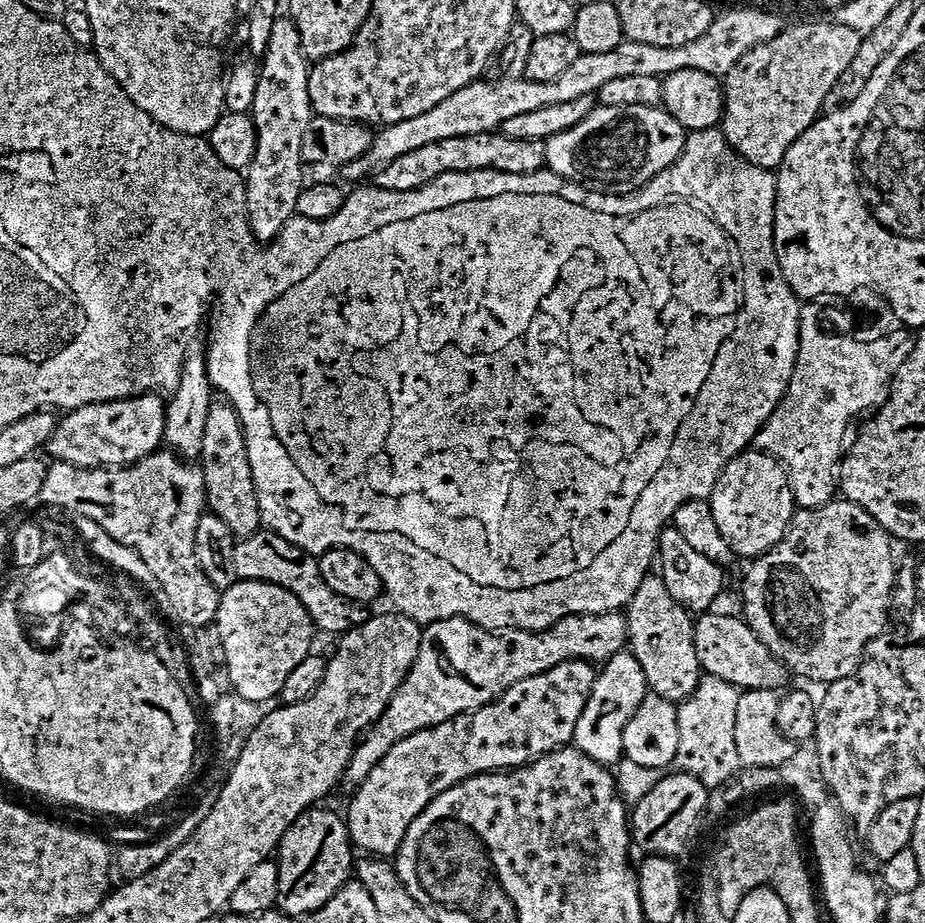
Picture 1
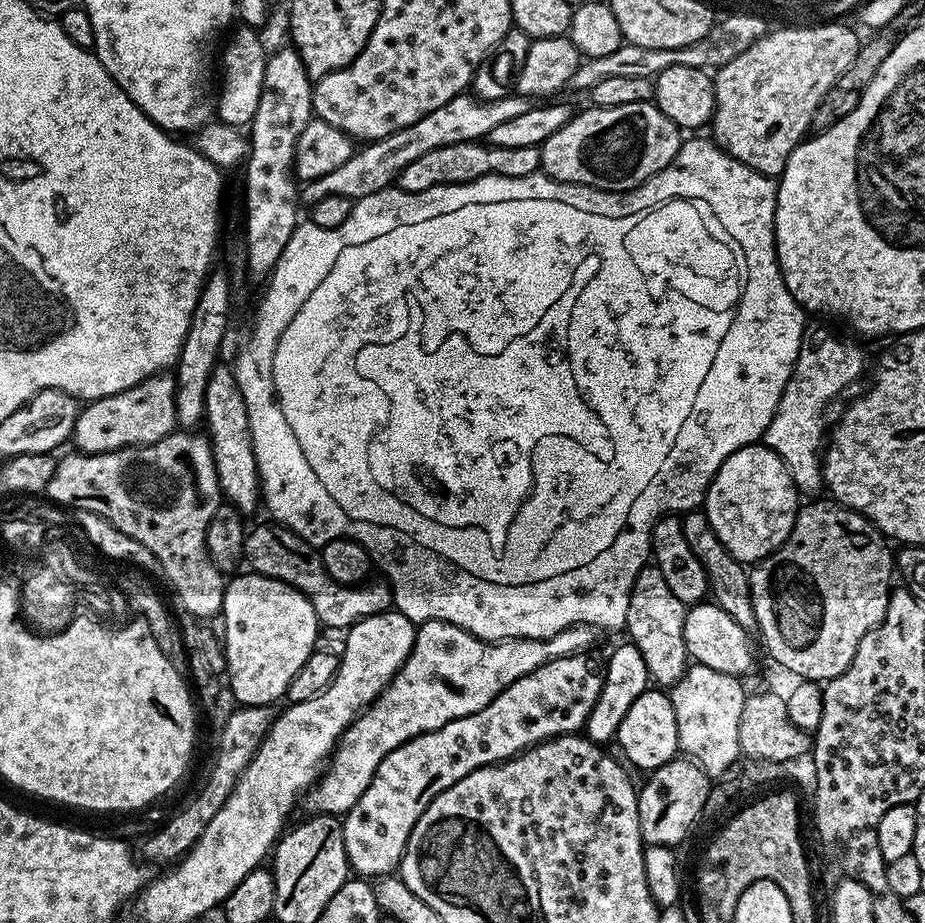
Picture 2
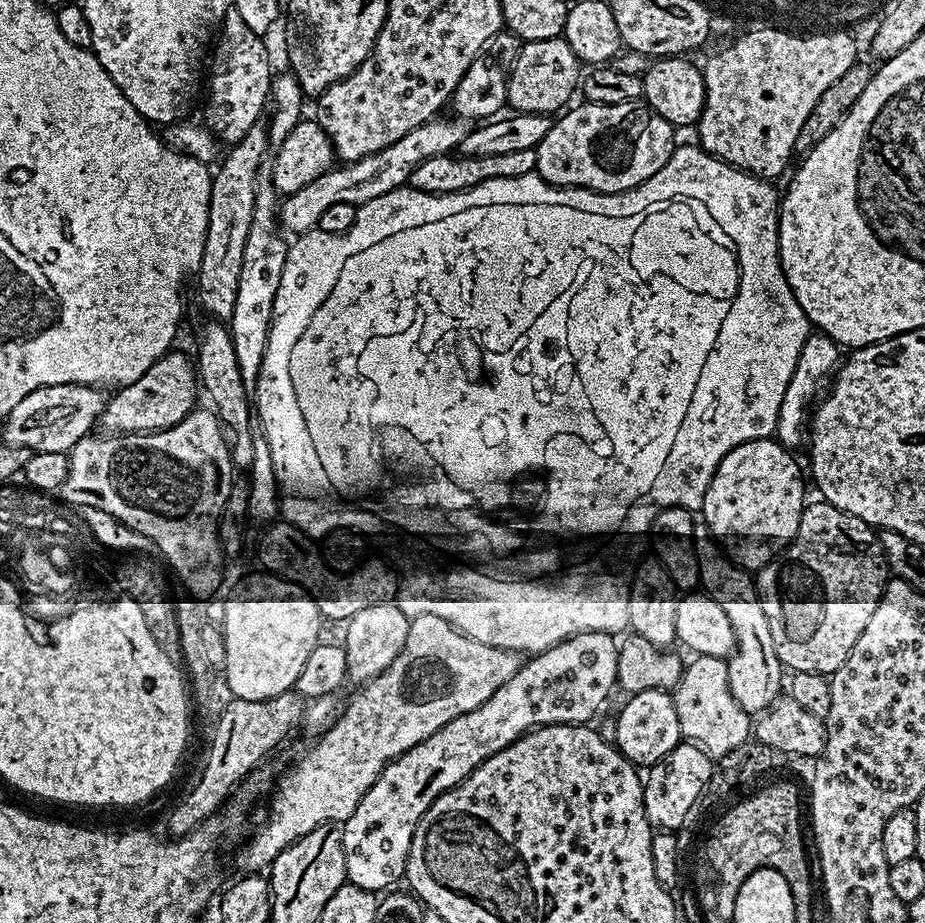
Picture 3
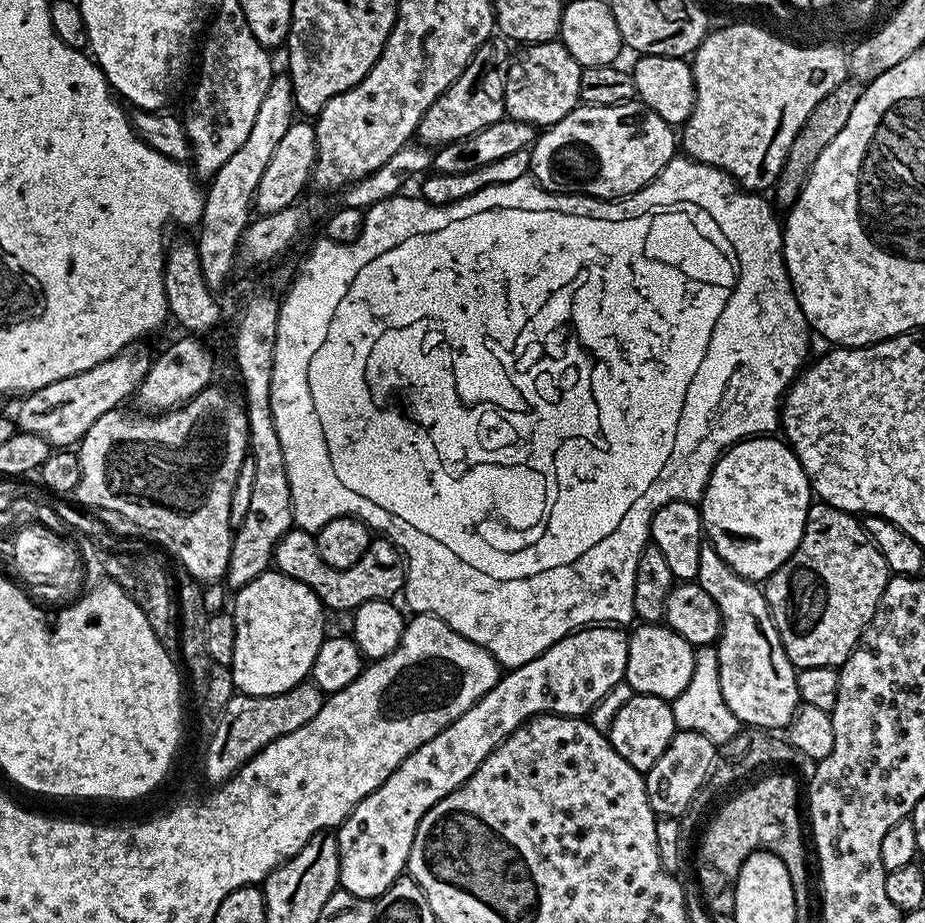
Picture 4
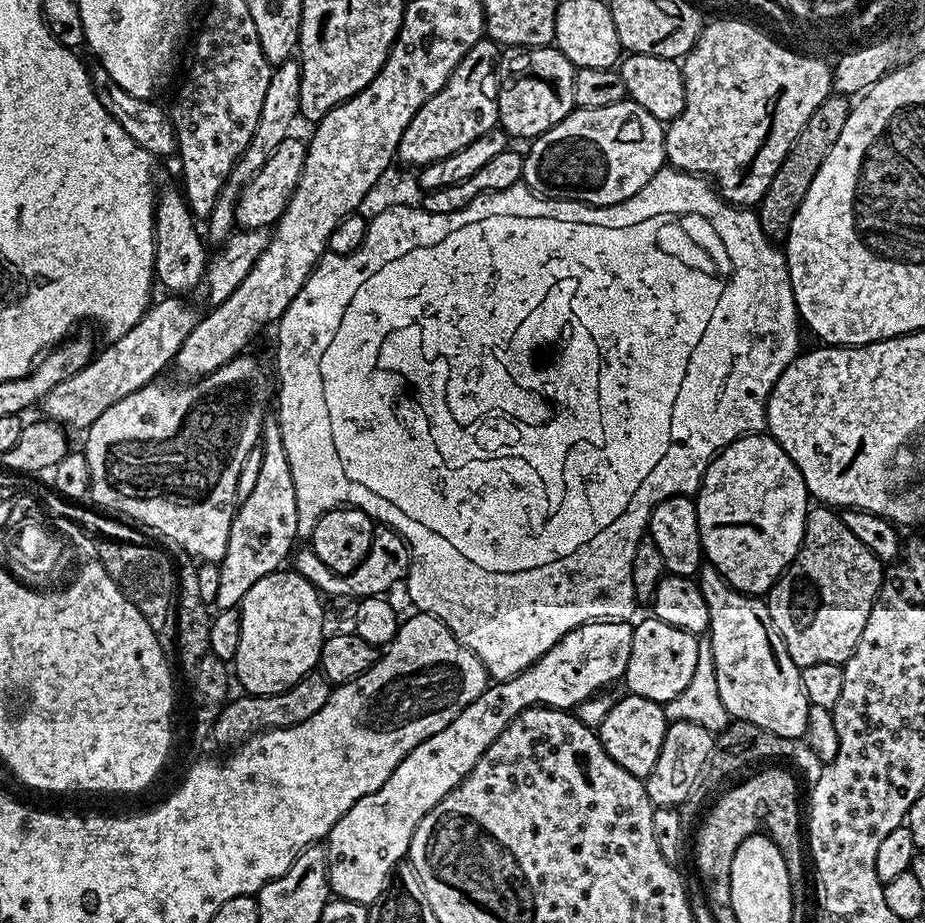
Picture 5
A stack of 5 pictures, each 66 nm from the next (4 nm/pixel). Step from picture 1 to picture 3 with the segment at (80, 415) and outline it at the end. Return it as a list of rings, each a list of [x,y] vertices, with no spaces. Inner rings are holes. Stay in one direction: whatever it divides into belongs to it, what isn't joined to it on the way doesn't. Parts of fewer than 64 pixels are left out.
[[[170,350],[138,382],[117,387],[113,396],[107,397],[104,412],[99,423],[105,424],[107,431],[112,434],[127,434],[129,432],[157,432],[163,428],[174,426],[186,418],[186,414],[197,407],[198,368],[193,357],[184,352]]]

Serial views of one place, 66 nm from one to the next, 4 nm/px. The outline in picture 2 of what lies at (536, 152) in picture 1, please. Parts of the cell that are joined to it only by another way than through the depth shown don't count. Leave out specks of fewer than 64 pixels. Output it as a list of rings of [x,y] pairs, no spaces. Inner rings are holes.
[[[458,142],[450,146],[438,146],[438,150],[429,150],[422,158],[410,162],[406,170],[398,177],[398,187],[407,192],[430,190],[443,184],[465,184],[474,182],[483,176],[505,176],[522,178],[535,176],[541,171],[540,149],[534,146],[494,146],[487,142]]]

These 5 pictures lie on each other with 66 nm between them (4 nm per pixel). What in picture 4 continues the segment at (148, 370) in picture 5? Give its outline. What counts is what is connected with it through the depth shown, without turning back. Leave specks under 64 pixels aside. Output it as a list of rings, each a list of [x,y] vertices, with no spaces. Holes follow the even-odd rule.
[[[122,351],[82,374],[48,383],[38,391],[29,393],[15,415],[17,427],[23,432],[38,434],[49,445],[60,450],[79,445],[86,430],[90,430],[90,426],[94,426],[102,414],[117,411],[123,405],[120,403],[135,393],[136,387],[148,373],[150,356],[136,351]]]

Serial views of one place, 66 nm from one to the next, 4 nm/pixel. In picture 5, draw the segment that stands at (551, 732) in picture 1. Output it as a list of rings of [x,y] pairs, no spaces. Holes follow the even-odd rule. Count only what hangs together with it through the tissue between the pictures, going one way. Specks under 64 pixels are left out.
[[[594,620],[591,624],[583,624],[570,630],[525,672],[519,672],[511,680],[489,683],[484,693],[474,698],[470,706],[463,708],[454,718],[454,722],[450,722],[450,726],[438,730],[438,734],[414,746],[414,750],[410,750],[406,758],[398,762],[390,778],[386,778],[386,782],[382,782],[378,790],[354,802],[350,810],[346,810],[346,814],[342,814],[342,818],[338,818],[338,822],[334,822],[331,830],[328,831],[326,851],[328,853],[328,887],[331,895],[341,900],[371,906],[391,880],[397,864],[407,857],[408,847],[418,822],[422,822],[422,818],[431,808],[438,806],[438,802],[442,802],[442,798],[446,798],[450,790],[454,790],[467,778],[470,770],[478,762],[478,758],[486,754],[490,742],[494,742],[494,738],[498,738],[498,734],[506,730],[506,726],[521,710],[535,708],[537,705],[545,708],[574,710],[585,700],[593,699],[597,694],[603,693],[607,689],[604,688],[607,684],[612,684],[615,680],[619,681],[623,677],[626,666],[630,662],[630,646],[634,646],[632,629],[633,625],[627,620]]]

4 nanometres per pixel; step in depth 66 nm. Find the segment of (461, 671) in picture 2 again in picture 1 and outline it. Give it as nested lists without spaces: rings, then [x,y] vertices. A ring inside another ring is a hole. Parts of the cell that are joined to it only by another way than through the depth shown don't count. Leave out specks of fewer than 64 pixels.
[[[623,611],[614,612],[582,612],[578,616],[564,616],[548,628],[529,630],[526,628],[506,628],[493,630],[479,628],[461,616],[451,616],[435,620],[423,625],[420,633],[420,649],[406,674],[406,678],[398,686],[396,693],[390,698],[386,710],[361,735],[356,742],[356,749],[344,771],[342,780],[346,785],[358,786],[374,770],[374,766],[403,736],[414,734],[418,730],[428,728],[432,724],[441,724],[450,717],[463,712],[471,712],[473,708],[480,708],[500,696],[514,682],[522,682],[522,678],[530,678],[534,674],[542,674],[542,670],[550,670],[567,660],[587,660],[589,662],[603,662],[611,658],[615,652],[625,647],[628,639],[628,622]]]

